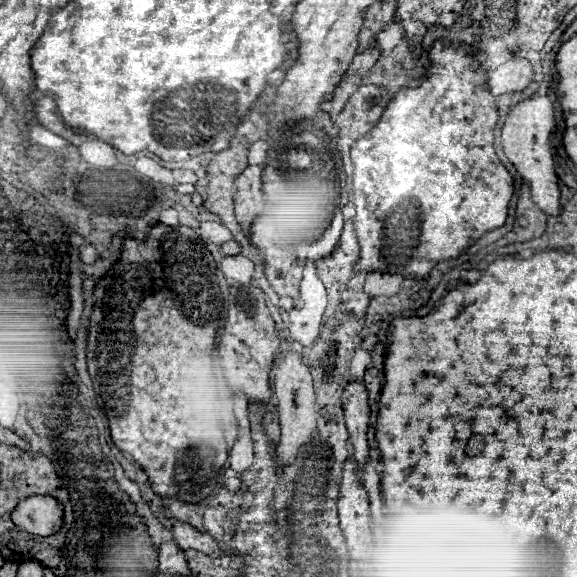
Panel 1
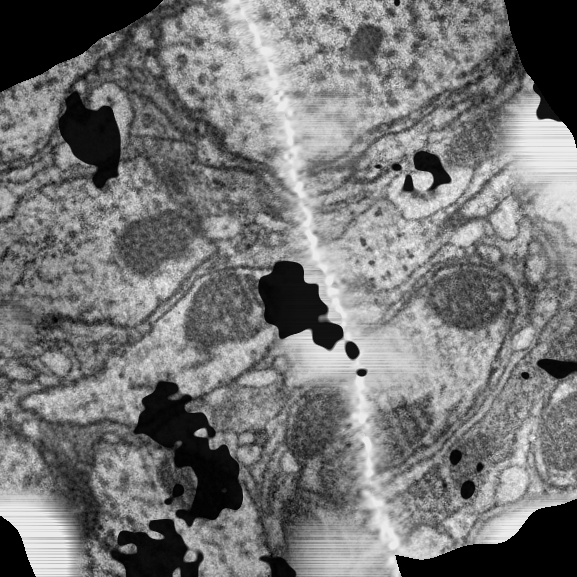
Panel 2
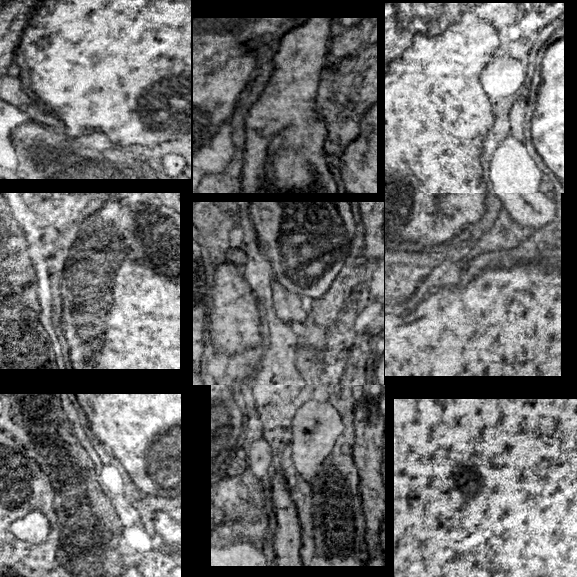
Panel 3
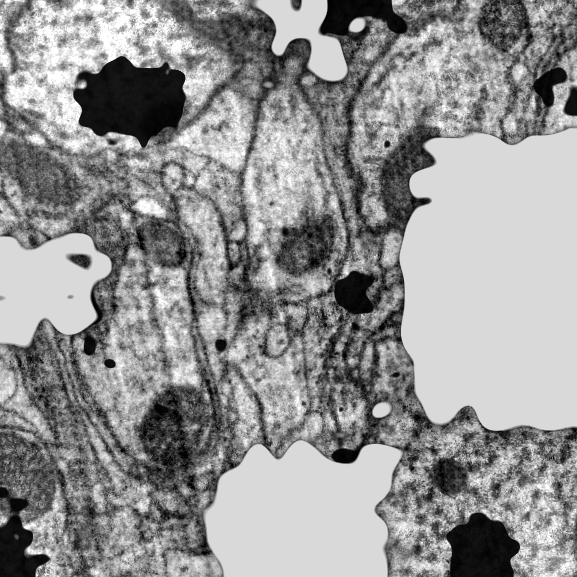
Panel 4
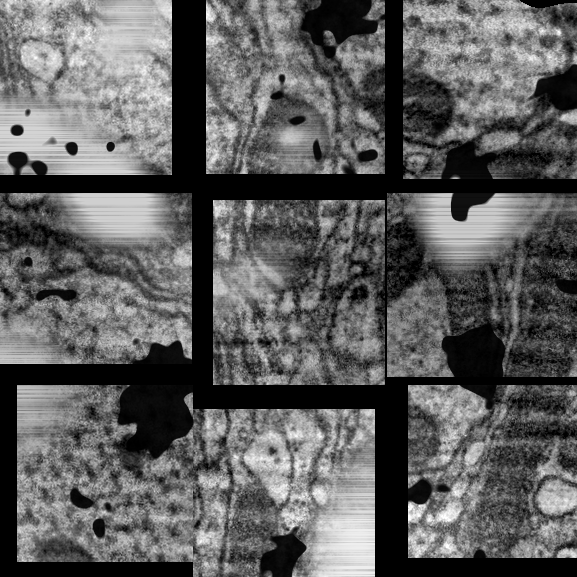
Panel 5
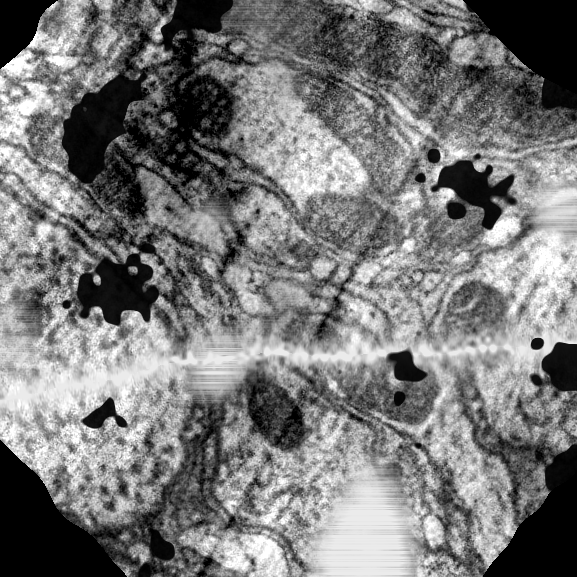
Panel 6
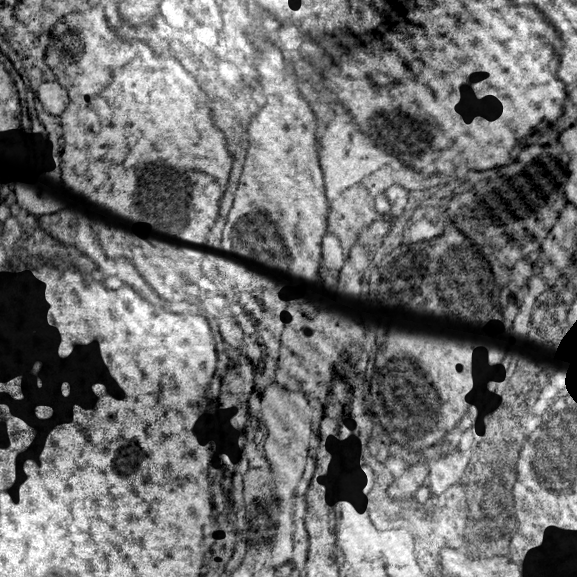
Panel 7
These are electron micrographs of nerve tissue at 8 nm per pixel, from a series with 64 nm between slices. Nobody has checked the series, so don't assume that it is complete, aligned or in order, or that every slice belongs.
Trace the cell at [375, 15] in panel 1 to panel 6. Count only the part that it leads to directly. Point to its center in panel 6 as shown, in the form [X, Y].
[456, 525]

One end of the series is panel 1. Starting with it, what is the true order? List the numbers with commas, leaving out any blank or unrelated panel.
1, 6, 5, 3, 2, 7, 4

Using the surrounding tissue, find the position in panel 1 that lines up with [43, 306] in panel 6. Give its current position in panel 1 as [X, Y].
[451, 454]

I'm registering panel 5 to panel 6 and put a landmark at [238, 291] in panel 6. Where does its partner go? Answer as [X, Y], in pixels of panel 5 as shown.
[283, 323]

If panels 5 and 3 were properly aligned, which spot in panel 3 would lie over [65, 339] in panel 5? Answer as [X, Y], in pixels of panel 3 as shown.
[494, 351]

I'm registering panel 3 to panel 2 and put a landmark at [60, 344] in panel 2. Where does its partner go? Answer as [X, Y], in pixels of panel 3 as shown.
[353, 81]

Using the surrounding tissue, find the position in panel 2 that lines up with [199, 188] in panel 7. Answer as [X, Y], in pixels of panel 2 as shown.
[153, 279]

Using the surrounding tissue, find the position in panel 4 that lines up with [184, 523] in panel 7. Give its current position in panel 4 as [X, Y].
[395, 534]

